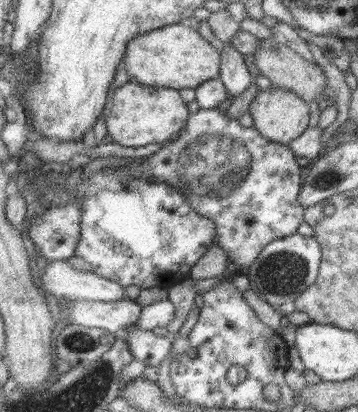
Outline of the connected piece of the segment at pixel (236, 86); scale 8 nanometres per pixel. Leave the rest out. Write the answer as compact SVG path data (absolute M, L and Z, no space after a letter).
M225 43L224 46L220 52L222 61L219 77L223 80L227 93L235 97L247 90L255 77L249 72L243 54L231 44Z

